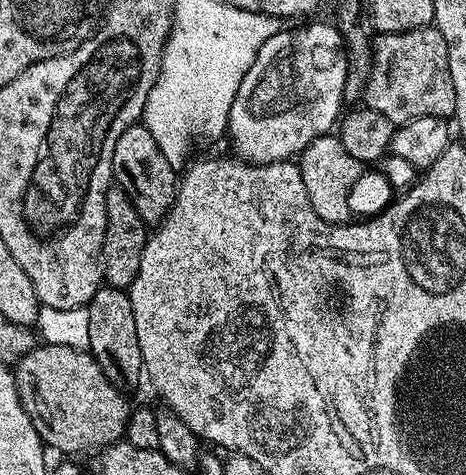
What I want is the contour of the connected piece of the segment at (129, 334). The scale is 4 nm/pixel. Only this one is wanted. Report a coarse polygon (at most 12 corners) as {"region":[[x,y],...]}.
{"region":[[101,286],[86,305],[87,351],[131,393],[145,375],[134,306]]}

